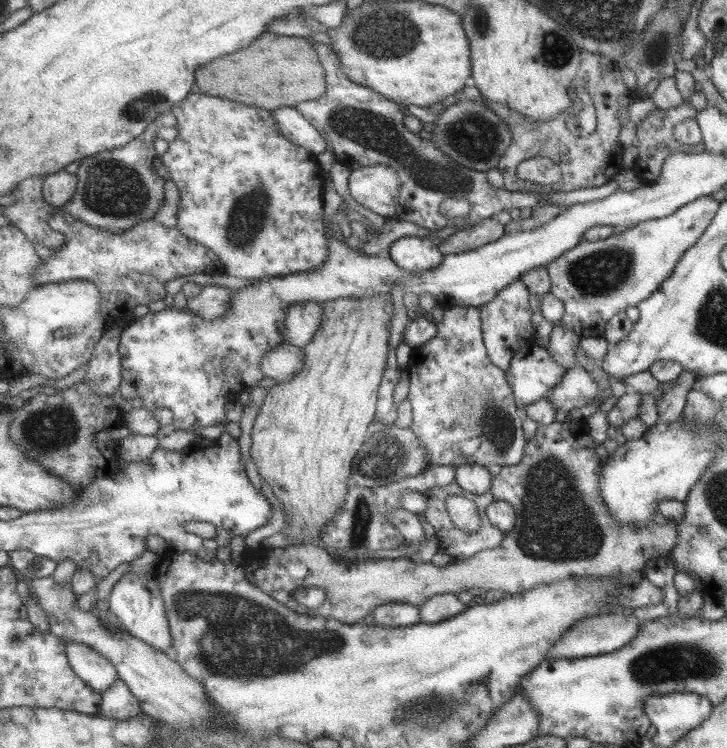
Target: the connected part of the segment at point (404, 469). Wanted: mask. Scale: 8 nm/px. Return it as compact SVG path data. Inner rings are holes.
M400 424L389 425L386 430L371 434L355 460L355 474L353 481L368 488L386 486L390 483L406 479L409 476L422 475L432 468L432 458L428 456L424 442L420 440L411 427L400 428Z

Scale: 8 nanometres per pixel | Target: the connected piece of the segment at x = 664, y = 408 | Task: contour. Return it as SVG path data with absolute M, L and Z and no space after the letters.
M684 371L678 379L678 383L662 395L662 399L657 402L660 420L674 422L681 417L687 404L688 392L693 389L698 377L694 371Z

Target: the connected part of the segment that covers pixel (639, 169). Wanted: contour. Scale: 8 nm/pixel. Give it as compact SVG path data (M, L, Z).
M684 102L676 108L662 110L656 108L647 114L646 119L637 124L636 135L640 141L638 149L640 155L633 166L633 172L636 172L640 179L644 182L654 182L660 177L664 162L673 154L673 152L681 151L684 153L702 153L705 151L704 144L698 145L679 145L674 138L674 128L684 120L696 118L699 110L696 110L689 102Z

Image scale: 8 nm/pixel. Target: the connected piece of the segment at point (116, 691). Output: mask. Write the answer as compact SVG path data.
M120 680L113 688L104 692L102 716L116 720L130 720L143 712L143 704L139 696Z

